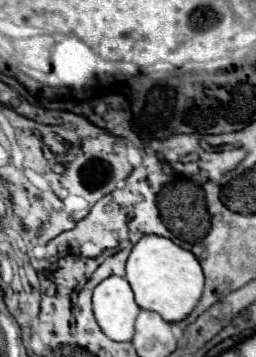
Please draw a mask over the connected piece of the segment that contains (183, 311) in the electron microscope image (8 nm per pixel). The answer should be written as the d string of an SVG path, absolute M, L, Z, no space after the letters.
M144 235L132 247L126 263L126 281L134 291L138 307L156 311L168 323L178 323L188 317L190 311L198 305L204 289L204 273L194 253L160 235Z

